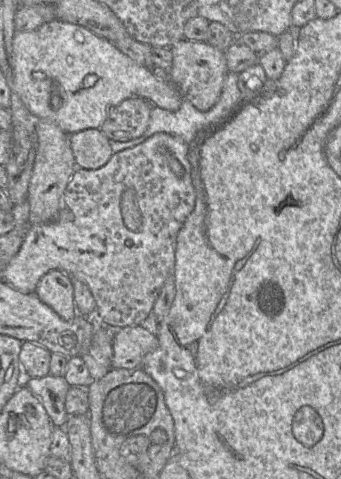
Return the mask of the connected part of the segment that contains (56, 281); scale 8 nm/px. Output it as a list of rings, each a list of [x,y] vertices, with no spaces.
[[[53,269],[45,273],[36,286],[35,294],[64,320],[78,314],[72,280],[63,271]]]

